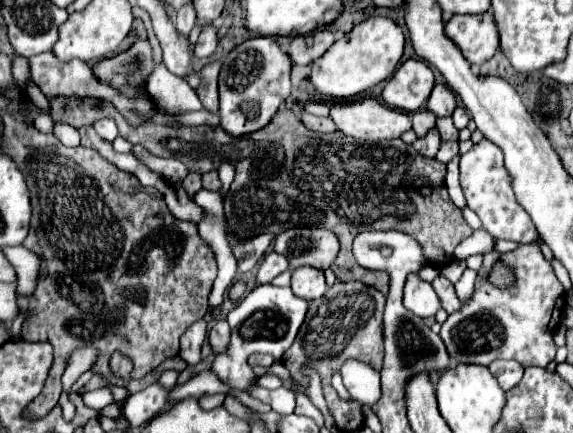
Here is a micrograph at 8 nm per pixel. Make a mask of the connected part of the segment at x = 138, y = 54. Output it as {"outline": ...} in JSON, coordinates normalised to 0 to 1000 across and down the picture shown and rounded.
{"outline":[[[237,95],[223,118],[195,136],[175,141],[168,150],[164,176],[202,203],[216,194],[237,196],[241,187],[255,187],[262,159],[265,159],[265,109],[258,95]]]}

